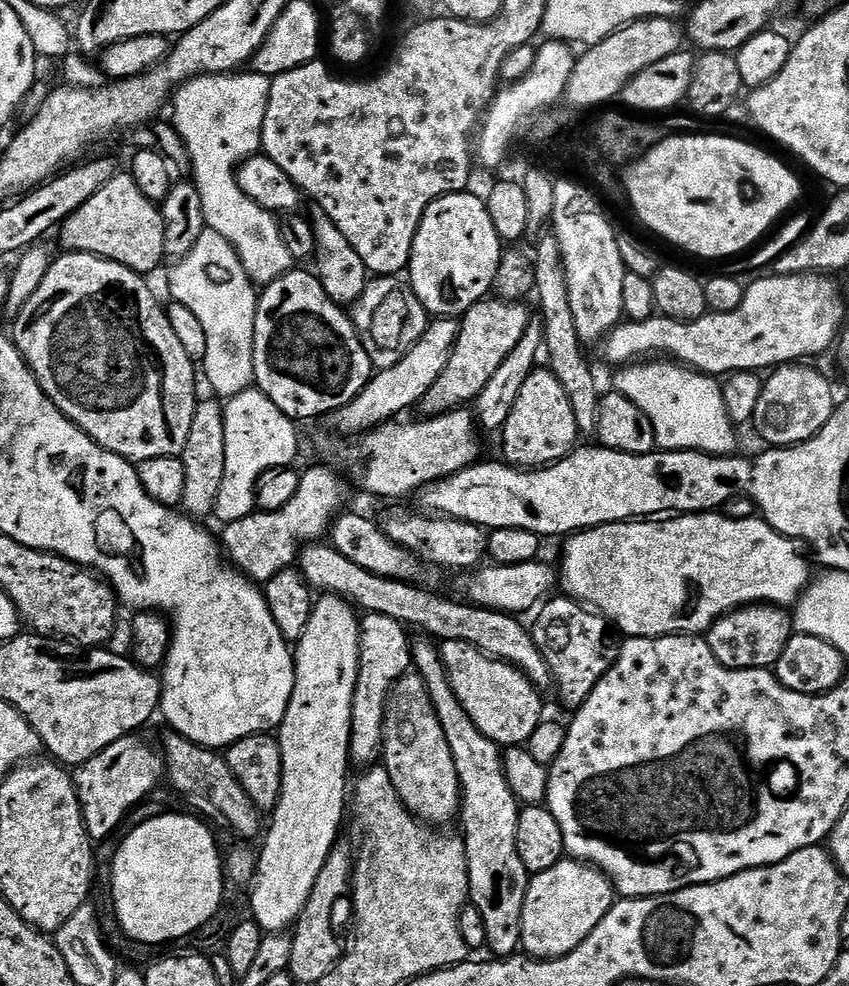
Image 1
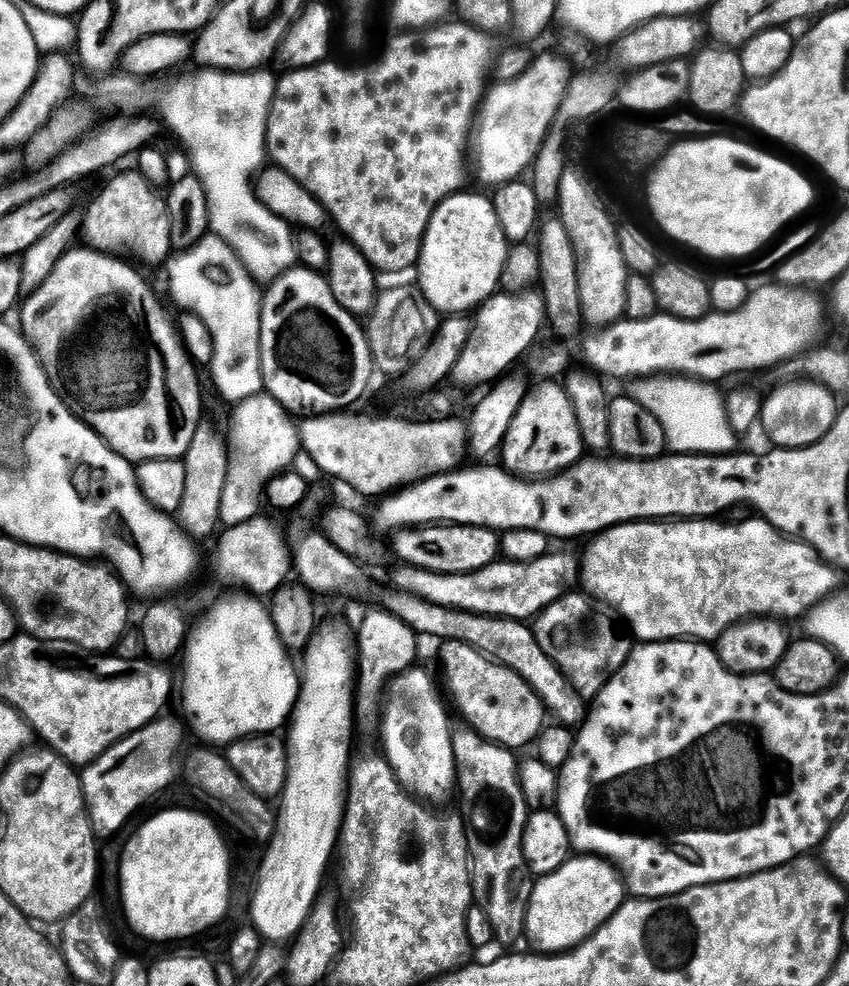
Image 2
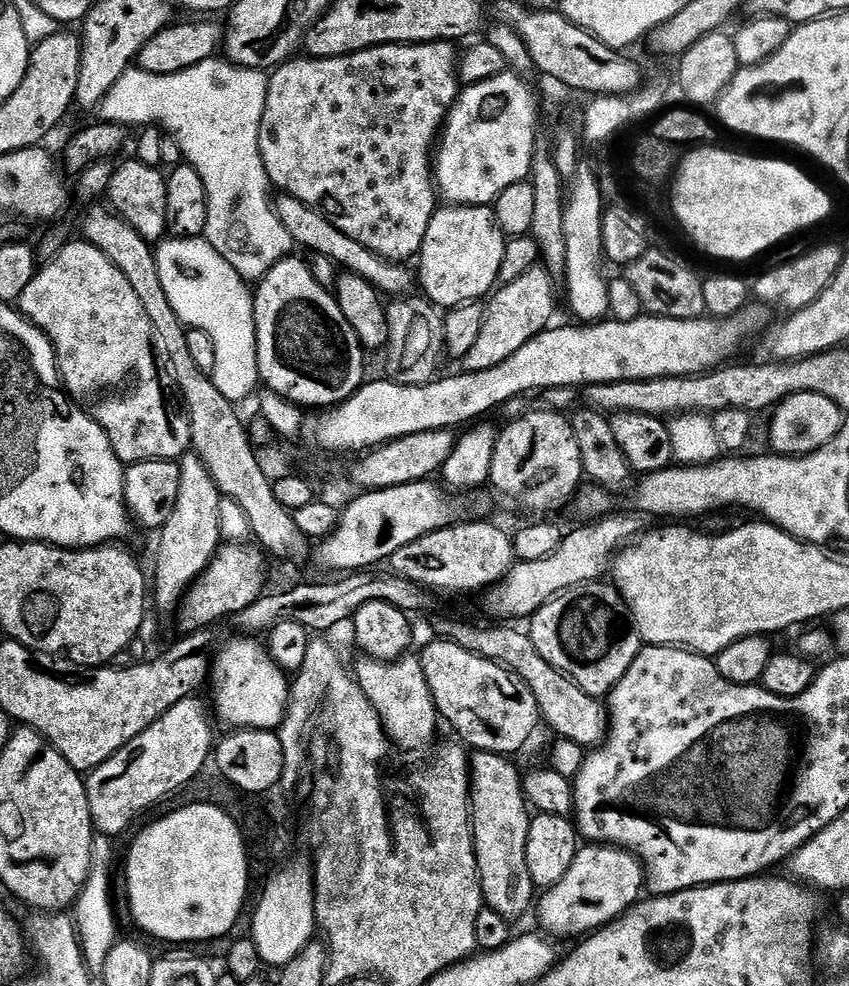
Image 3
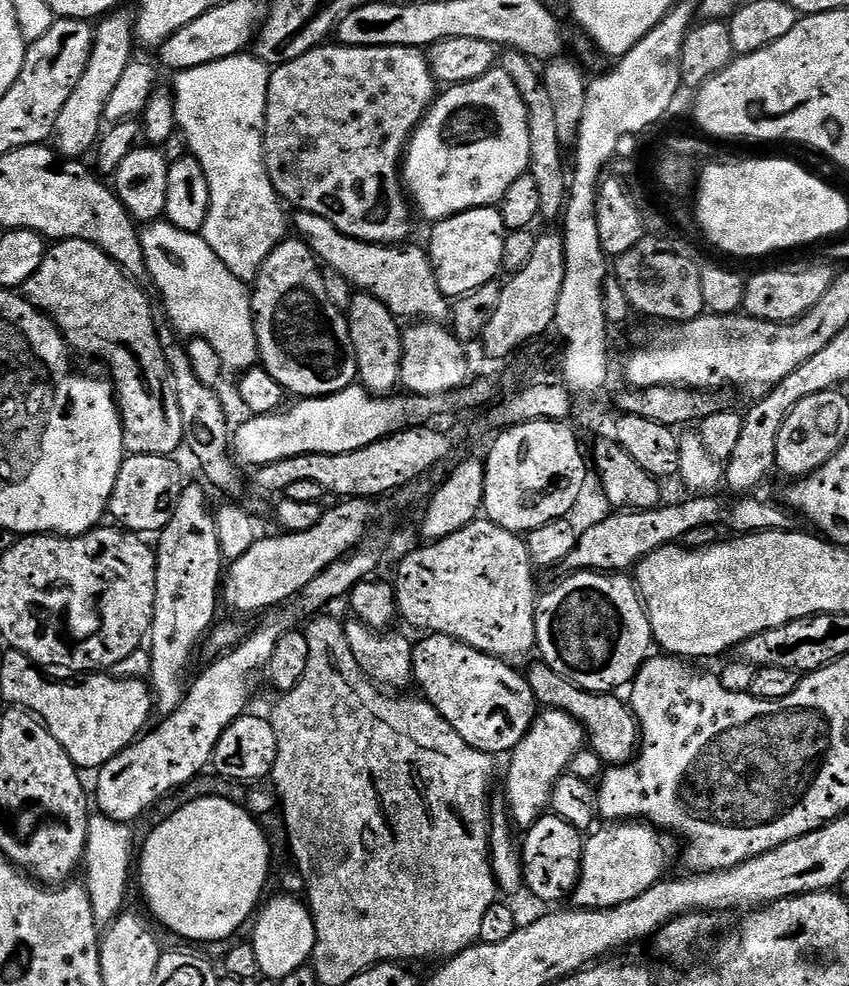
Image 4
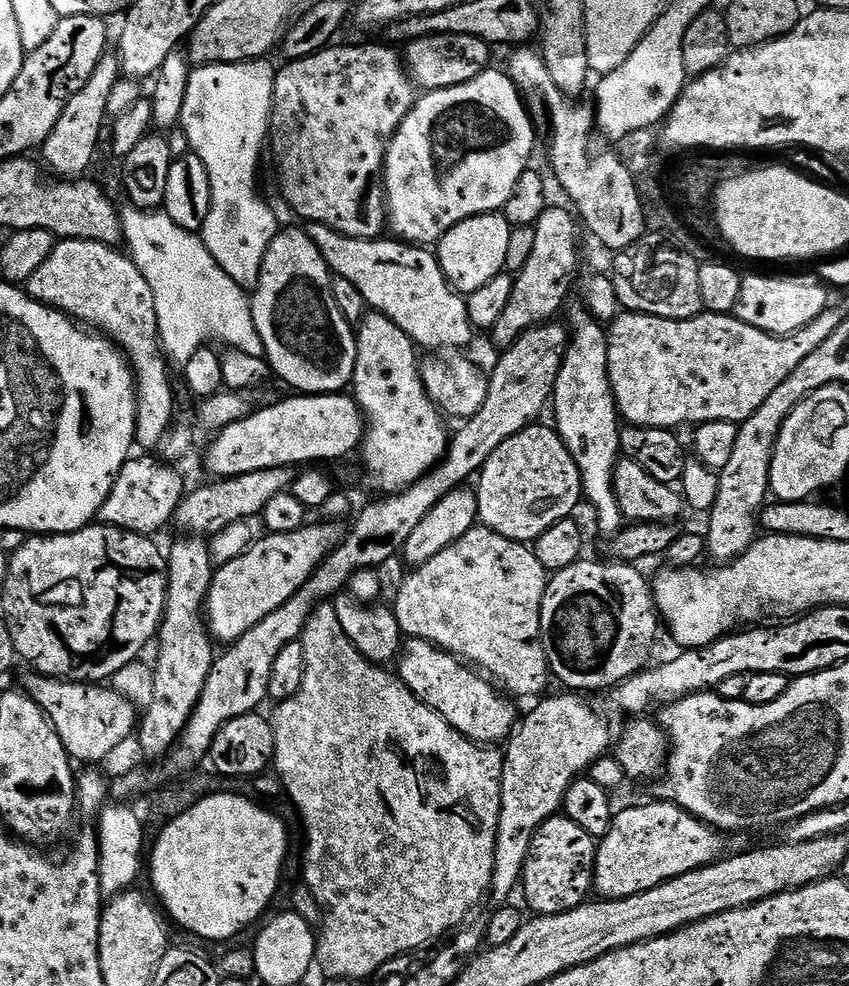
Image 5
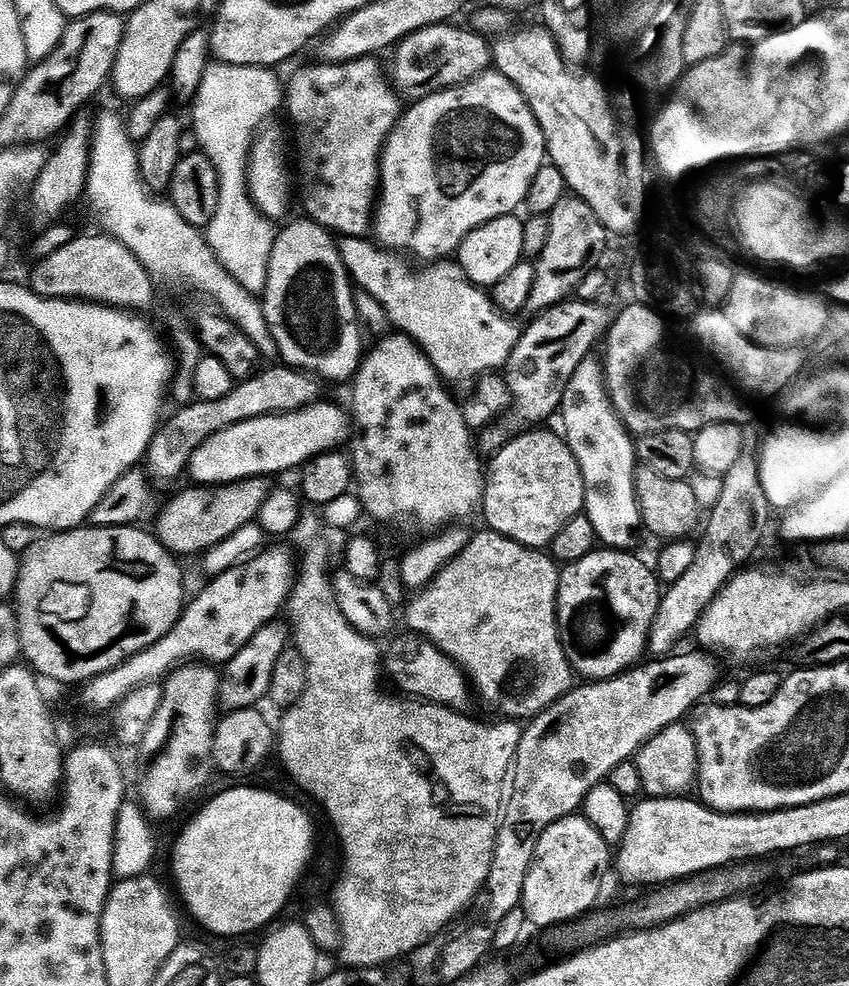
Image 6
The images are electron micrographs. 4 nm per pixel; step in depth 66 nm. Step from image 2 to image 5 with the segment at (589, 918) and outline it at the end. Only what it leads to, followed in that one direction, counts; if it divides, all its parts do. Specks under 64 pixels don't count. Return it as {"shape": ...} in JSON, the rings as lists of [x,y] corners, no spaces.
{"shape":[[[671,802],[659,803],[636,804],[613,815],[612,829],[599,841],[596,850],[594,892],[597,897],[630,898],[695,868],[714,864],[725,855],[725,837],[717,829],[703,824],[685,808]]]}

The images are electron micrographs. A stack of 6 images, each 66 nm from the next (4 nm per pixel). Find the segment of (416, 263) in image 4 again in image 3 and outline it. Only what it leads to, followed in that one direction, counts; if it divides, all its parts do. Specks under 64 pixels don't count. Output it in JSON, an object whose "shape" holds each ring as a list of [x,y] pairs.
{"shape":[[[280,194],[275,197],[274,207],[282,226],[286,226],[293,245],[300,247],[301,244],[302,247],[309,248],[309,253],[325,255],[327,259],[332,260],[341,269],[366,278],[382,294],[388,295],[389,292],[389,297],[400,298],[413,291],[413,273],[411,276],[404,269],[407,267],[403,263],[384,260],[378,254],[371,252],[366,246],[362,246],[362,242],[354,242],[354,238],[342,234],[342,230],[338,230],[338,226],[329,222],[321,212],[315,212],[313,208],[306,206],[306,202],[302,202],[293,196]]]}

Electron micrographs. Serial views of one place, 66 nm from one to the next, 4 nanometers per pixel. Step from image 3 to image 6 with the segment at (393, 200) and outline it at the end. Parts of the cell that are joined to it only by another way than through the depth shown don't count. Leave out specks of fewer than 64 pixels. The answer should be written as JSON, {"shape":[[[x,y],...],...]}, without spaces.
{"shape":[[[378,61],[319,62],[298,69],[286,84],[288,120],[296,135],[294,184],[300,187],[303,215],[341,237],[369,235],[378,204],[384,145],[402,115],[401,97]]]}

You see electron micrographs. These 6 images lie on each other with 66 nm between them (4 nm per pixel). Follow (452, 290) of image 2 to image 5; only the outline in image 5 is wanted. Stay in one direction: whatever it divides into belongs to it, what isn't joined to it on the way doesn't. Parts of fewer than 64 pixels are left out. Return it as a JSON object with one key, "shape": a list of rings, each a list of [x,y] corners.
{"shape":[[[487,212],[485,216],[471,216],[454,226],[438,241],[435,249],[449,284],[461,294],[473,294],[486,286],[490,278],[505,271],[507,250],[514,225],[500,212]]]}

